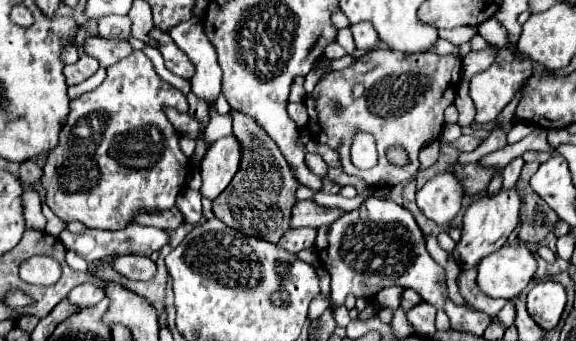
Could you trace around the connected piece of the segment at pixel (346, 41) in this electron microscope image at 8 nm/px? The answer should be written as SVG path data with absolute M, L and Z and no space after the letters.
M344 27L344 29L338 29L338 35L336 35L336 41L344 47L344 49L348 49L348 53L352 53L354 51L354 41L352 41L352 33L350 33L350 29L348 27Z

